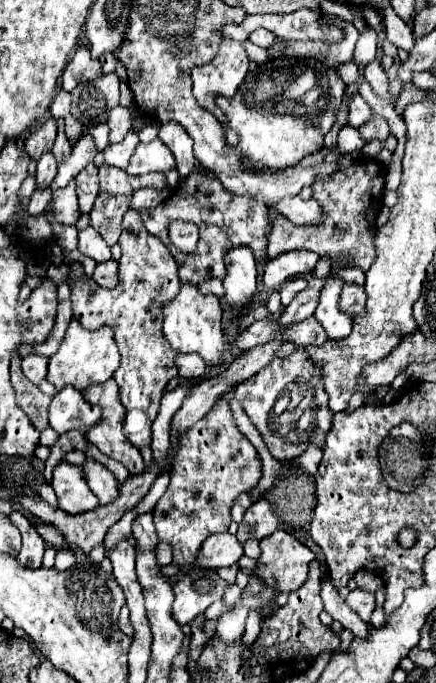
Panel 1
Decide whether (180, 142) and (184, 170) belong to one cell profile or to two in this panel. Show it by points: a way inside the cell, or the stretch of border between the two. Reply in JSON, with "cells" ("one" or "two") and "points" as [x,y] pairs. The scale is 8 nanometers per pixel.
{"cells":"one","points":[[180,156]]}

